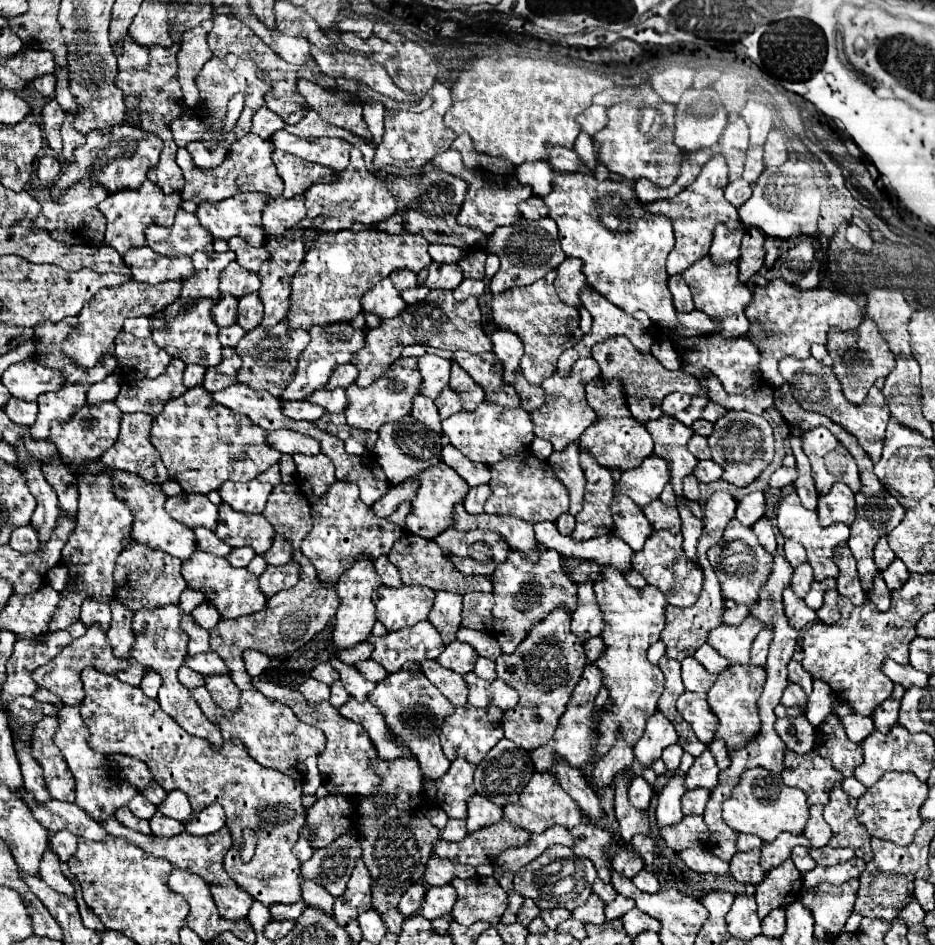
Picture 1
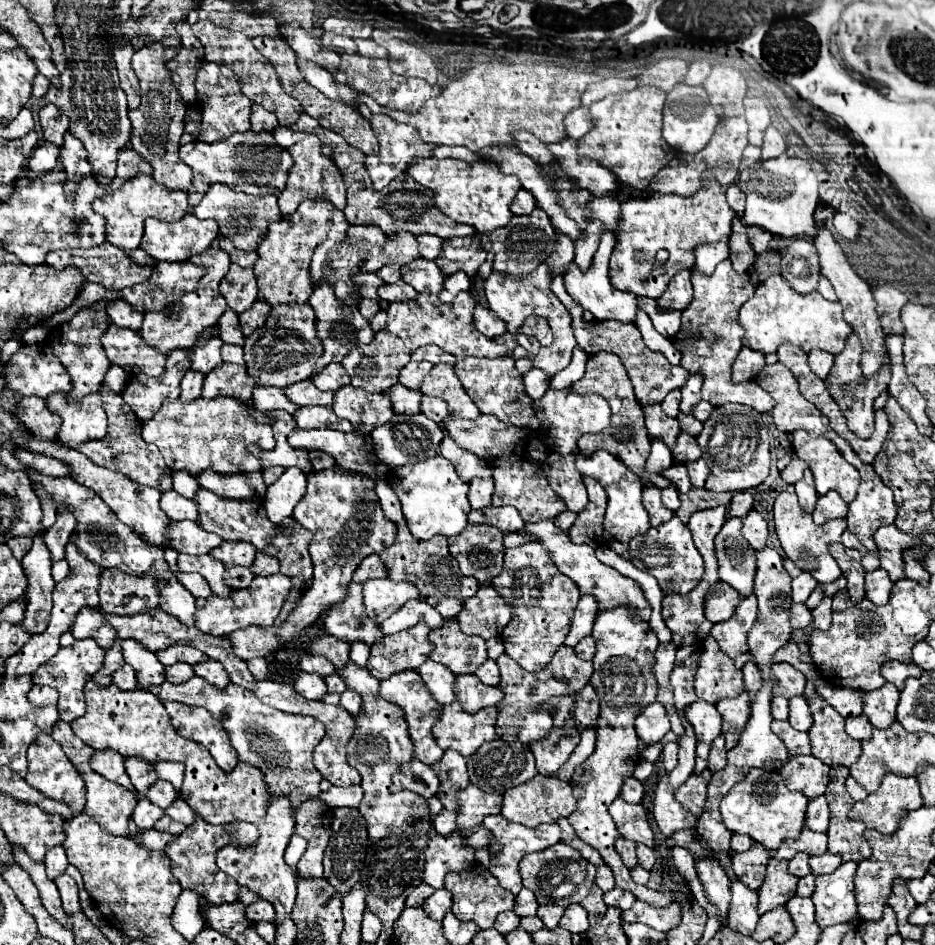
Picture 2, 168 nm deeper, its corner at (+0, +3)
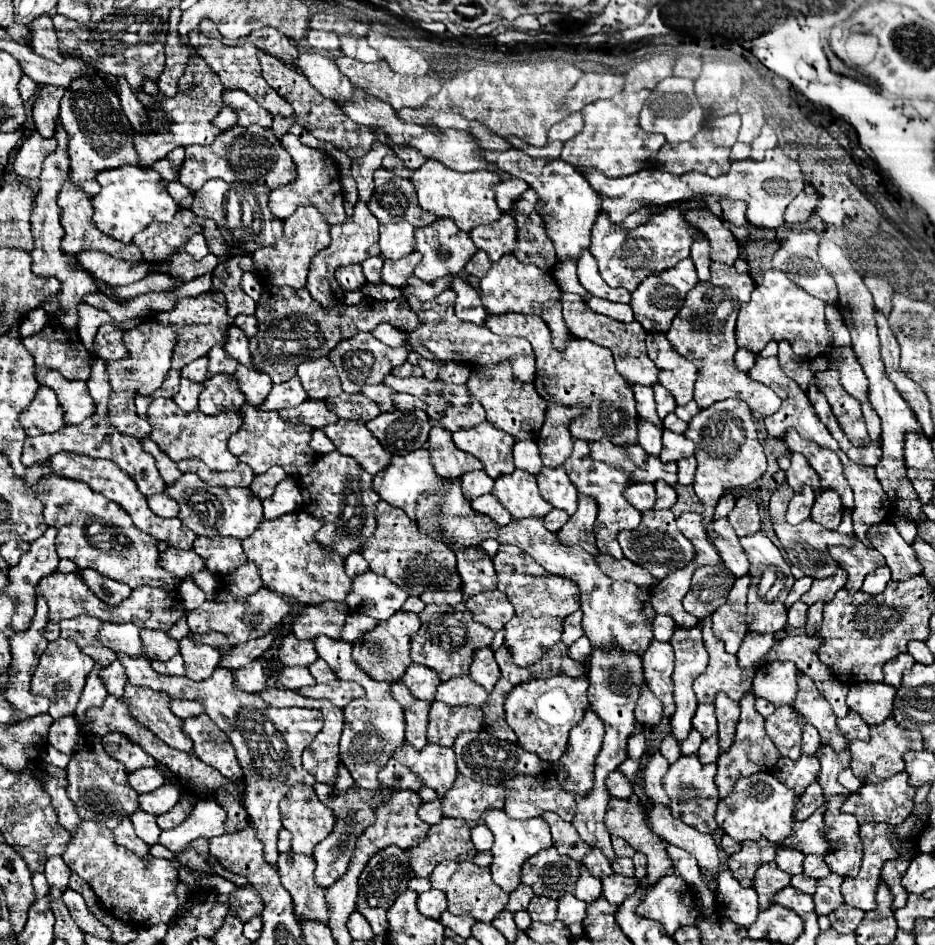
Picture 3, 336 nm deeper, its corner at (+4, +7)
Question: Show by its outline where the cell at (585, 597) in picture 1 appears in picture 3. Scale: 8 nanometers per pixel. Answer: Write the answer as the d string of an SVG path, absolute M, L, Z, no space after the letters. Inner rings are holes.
M577 610L577 612L573 612L571 616L565 618L565 624L563 624L563 636L561 636L561 642L563 642L565 646L571 646L577 638L583 636L581 616L583 616L583 612Z

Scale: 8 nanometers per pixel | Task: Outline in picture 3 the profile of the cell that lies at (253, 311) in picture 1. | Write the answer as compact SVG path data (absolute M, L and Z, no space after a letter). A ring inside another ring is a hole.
M241 314L241 316L235 318L235 324L245 332L247 338L251 338L251 336L257 334L257 318L255 318L255 316L245 316L245 314Z

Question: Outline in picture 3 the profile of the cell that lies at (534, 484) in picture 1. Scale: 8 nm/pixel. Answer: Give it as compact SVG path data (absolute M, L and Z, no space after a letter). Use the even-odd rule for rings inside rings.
M515 468L509 476L499 476L495 480L493 496L517 520L531 516L543 518L553 510L553 506L541 498L535 476L521 468Z

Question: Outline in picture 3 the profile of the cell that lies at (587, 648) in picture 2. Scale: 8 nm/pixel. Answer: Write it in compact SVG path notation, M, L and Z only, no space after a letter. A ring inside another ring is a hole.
M581 636L575 644L569 646L569 652L567 654L573 660L577 660L577 662L585 662L589 658L589 654L591 654L591 642L589 642L589 638L587 636Z

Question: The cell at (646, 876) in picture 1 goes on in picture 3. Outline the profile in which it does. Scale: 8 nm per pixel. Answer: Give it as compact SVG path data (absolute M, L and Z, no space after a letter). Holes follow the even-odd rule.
M617 858L611 866L613 866L613 872L615 872L615 874L623 874L623 876L629 876L629 878L635 876L633 860L631 860L631 858Z

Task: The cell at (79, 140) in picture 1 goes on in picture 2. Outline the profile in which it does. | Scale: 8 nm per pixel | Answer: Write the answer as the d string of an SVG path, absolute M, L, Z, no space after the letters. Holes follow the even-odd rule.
M65 134L65 144L61 148L61 162L65 172L63 190L67 196L73 196L79 182L91 174L89 160L85 156L85 148L81 148L81 142L73 134Z

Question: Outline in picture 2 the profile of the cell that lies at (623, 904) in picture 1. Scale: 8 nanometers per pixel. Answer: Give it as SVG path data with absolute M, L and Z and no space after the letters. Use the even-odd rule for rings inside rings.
M613 888L611 892L605 894L605 904L609 906L615 906L619 910L629 910L635 902L635 896L631 892L625 892L621 888Z

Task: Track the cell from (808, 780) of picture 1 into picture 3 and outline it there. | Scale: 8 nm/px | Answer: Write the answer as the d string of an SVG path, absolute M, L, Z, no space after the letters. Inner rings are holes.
M803 754L799 760L789 760L789 758L781 756L771 772L779 782L793 788L797 792L797 796L801 796L805 792L805 788L813 780L817 780L819 764L817 764L815 756L805 756Z

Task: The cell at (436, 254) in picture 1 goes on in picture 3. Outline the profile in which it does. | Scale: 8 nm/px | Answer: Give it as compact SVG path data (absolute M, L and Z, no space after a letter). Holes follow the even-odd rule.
M409 222L401 224L381 224L379 228L379 246L381 254L389 260L399 260L403 256L413 254L413 240L415 240L415 226Z

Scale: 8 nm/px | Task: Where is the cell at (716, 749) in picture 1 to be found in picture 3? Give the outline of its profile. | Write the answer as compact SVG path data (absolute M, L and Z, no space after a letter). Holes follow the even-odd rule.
M717 734L709 736L703 740L699 752L697 752L697 758L701 764L711 764L711 762L717 762L719 758L719 744L717 744Z

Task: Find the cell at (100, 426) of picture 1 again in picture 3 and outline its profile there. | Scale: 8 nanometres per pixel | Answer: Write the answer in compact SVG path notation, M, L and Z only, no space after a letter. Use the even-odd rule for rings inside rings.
M35 368L35 376L39 384L49 386L63 408L63 420L65 424L81 424L85 418L89 418L95 412L95 404L87 392L85 382L71 382L65 380L59 372L47 370L47 368Z

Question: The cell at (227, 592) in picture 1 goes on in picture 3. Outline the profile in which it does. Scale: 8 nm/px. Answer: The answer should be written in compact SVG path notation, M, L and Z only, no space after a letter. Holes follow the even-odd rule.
M167 548L161 552L161 566L171 572L177 578L185 578L193 572L199 572L205 562L201 556L197 556L193 550L179 550L179 548Z

